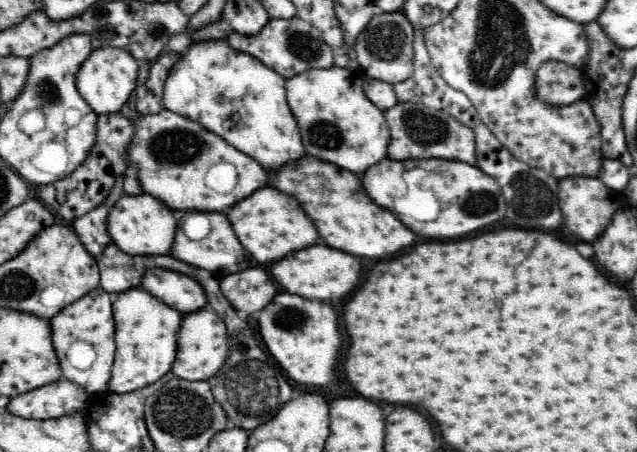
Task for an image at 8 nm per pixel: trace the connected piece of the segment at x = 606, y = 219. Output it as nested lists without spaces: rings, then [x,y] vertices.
[[[566,176],[558,179],[558,205],[562,208],[566,228],[586,242],[598,240],[598,236],[602,236],[606,231],[618,210],[618,204],[614,200],[615,194],[616,191],[606,186],[598,177]]]

